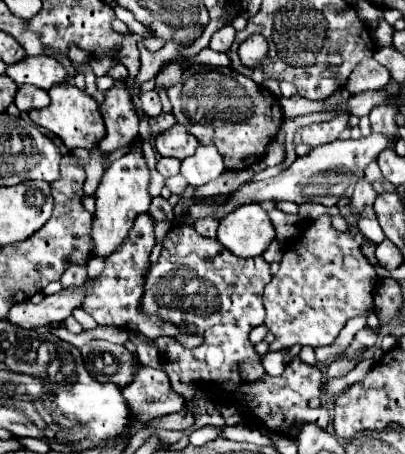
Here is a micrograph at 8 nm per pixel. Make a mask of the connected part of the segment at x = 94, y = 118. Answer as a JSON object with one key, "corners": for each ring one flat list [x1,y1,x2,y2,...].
{"corners":[[72,83,56,85,48,93,50,93,52,103,44,109,36,109,36,111,28,113,28,117,36,125,40,125,40,127,52,131,56,137,60,137,62,143,68,147,68,151,92,149,92,147,96,147,96,143,100,143,100,139,104,139,104,119,100,115,98,103,90,95,76,89]]}

